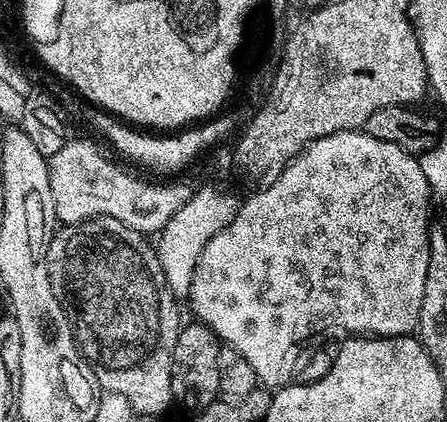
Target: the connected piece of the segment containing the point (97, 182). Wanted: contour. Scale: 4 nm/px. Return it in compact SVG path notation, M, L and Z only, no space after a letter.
M74 137L63 148L59 148L61 154L55 152L48 155L49 175L51 176L51 196L55 200L57 209L57 221L61 224L74 222L86 222L88 218L114 218L123 224L127 224L132 230L138 230L140 234L153 236L160 232L169 220L188 201L191 190L181 182L169 182L166 186L160 186L157 182L148 182L145 178L129 178L125 170L120 170L109 158L101 155L101 150L95 143L85 142L81 138Z

